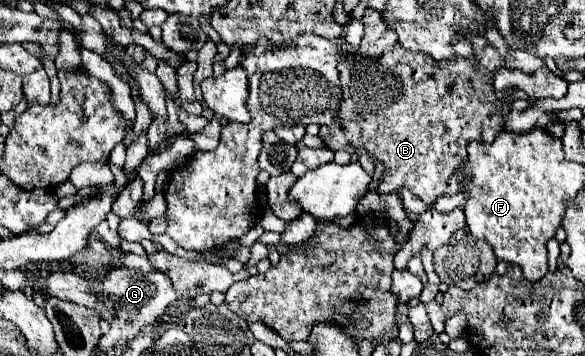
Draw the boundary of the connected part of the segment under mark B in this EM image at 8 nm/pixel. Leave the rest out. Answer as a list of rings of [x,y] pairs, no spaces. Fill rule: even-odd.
[[[400,44],[386,50],[380,58],[358,58],[354,64],[340,64],[340,86],[342,86],[342,104],[338,108],[340,120],[320,126],[320,138],[330,150],[346,150],[354,154],[356,150],[366,150],[376,156],[384,166],[384,174],[378,182],[378,192],[390,194],[402,188],[408,188],[422,202],[432,206],[444,194],[458,194],[462,184],[470,184],[470,176],[464,174],[458,178],[464,162],[468,160],[466,146],[472,140],[496,138],[504,130],[504,118],[500,114],[500,100],[494,96],[492,76],[500,68],[516,68],[526,74],[534,74],[544,62],[538,56],[528,52],[512,50],[508,56],[500,56],[490,44],[484,50],[472,50],[470,58],[452,58],[452,60],[432,60],[424,54],[404,52]],[[372,88],[380,88],[372,96]]]

